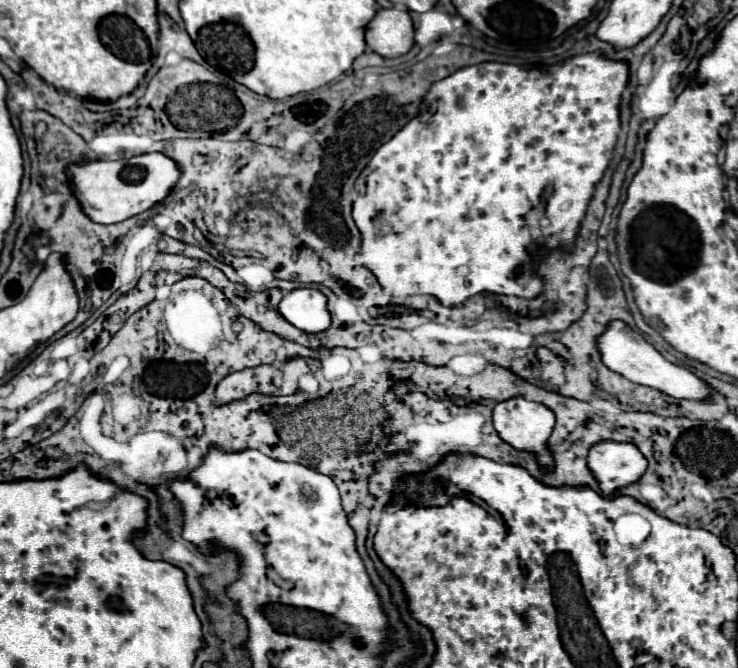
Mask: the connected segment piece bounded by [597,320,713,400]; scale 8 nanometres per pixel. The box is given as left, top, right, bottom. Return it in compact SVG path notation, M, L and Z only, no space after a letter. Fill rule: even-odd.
M611 322L609 328L605 330L605 334L599 338L599 352L601 352L601 360L603 364L625 376L627 380L635 382L635 384L643 384L649 388L655 388L663 394L669 394L675 400L707 400L709 396L713 396L713 388L709 388L701 378L697 378L691 370L677 366L673 362L669 362L667 358L663 358L641 334L637 334L635 330L631 330L625 322Z

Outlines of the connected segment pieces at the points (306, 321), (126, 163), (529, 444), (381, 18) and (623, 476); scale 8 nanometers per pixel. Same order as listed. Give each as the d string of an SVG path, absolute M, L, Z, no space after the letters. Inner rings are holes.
M297 288L287 292L279 302L279 314L307 334L323 332L331 324L327 298L313 288Z
M139 154L133 158L123 158L115 162L95 160L95 162L77 162L67 168L67 174L73 184L73 192L79 198L85 214L99 224L115 224L121 220L127 220L131 216L137 216L163 198L169 196L169 192L175 188L177 180L181 178L179 164L161 154Z
M511 398L507 402L499 402L493 408L492 415L494 427L499 436L512 447L520 451L536 452L536 460L544 472L553 472L555 463L548 450L547 440L555 426L553 412L537 402L527 402L523 398Z
M379 10L365 30L367 46L383 58L397 58L413 48L413 22L407 10Z
M617 442L595 444L587 464L605 496L613 496L619 488L637 482L648 467L647 460L633 444Z

